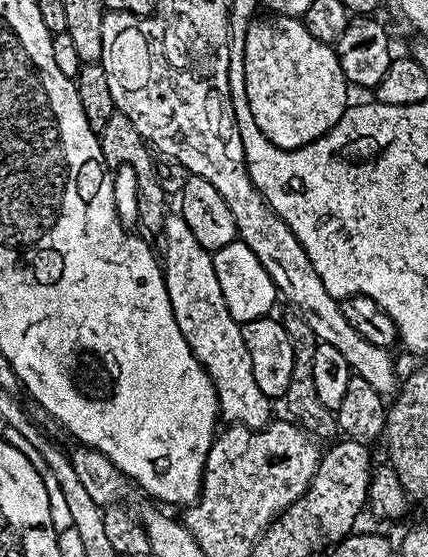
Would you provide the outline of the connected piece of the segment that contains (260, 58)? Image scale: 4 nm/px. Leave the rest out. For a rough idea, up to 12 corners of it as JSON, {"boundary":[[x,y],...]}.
{"boundary":[[259,17],[243,48],[265,141],[317,142],[348,108],[337,49],[301,17]]}

